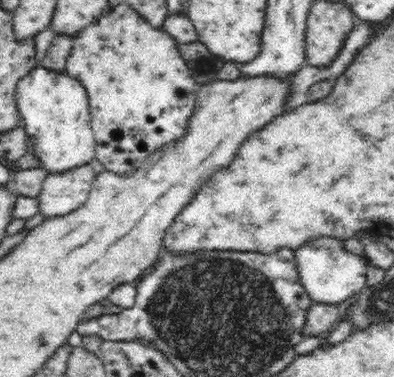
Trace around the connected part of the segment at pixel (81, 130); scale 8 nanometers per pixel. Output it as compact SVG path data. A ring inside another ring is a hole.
M37 66L19 80L16 88L16 107L20 111L21 124L28 133L28 151L36 156L39 167L46 169L48 174L66 172L81 164L88 164L89 160L95 158L97 145L91 127L91 108L88 102L86 88L76 77L68 75L68 72Z

